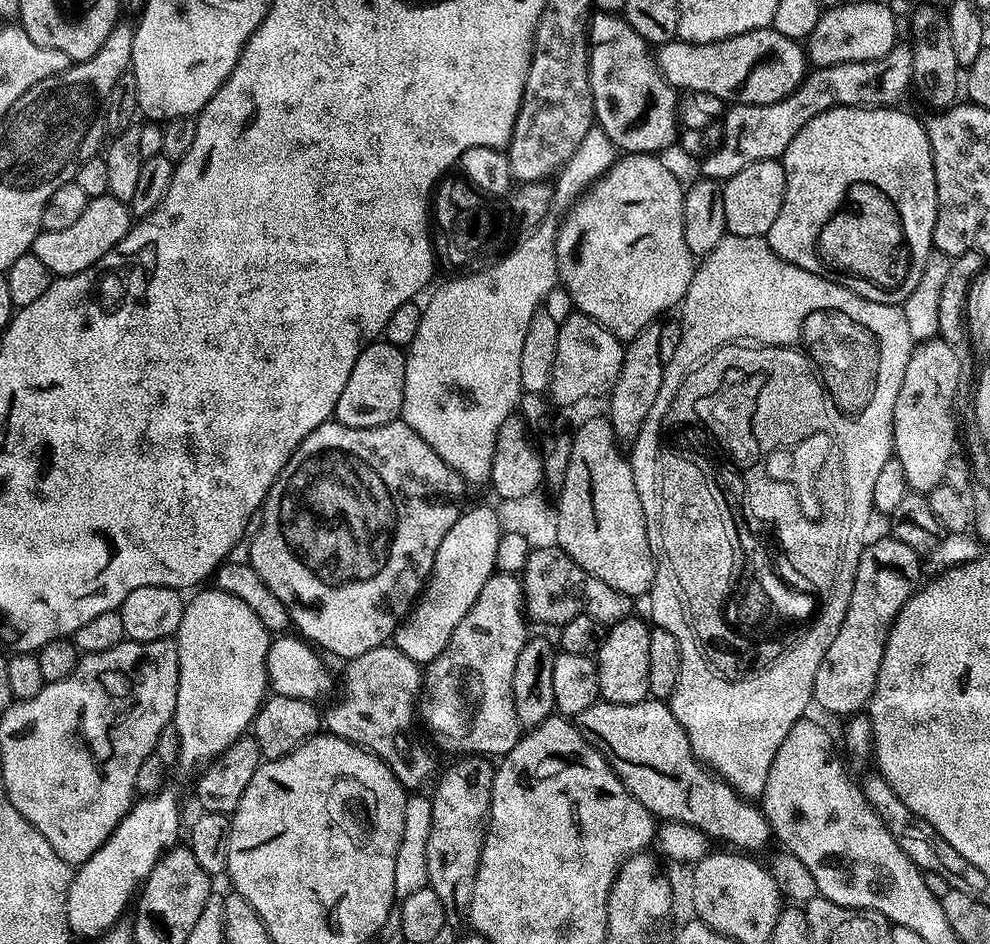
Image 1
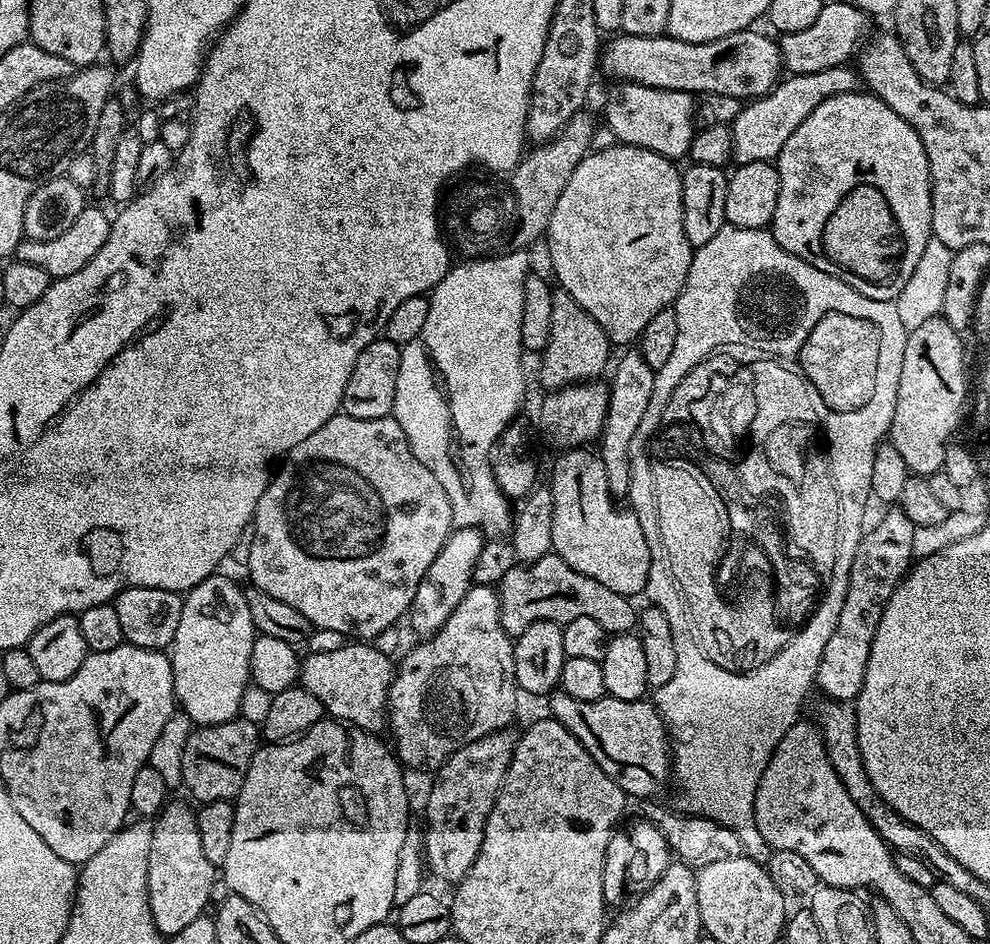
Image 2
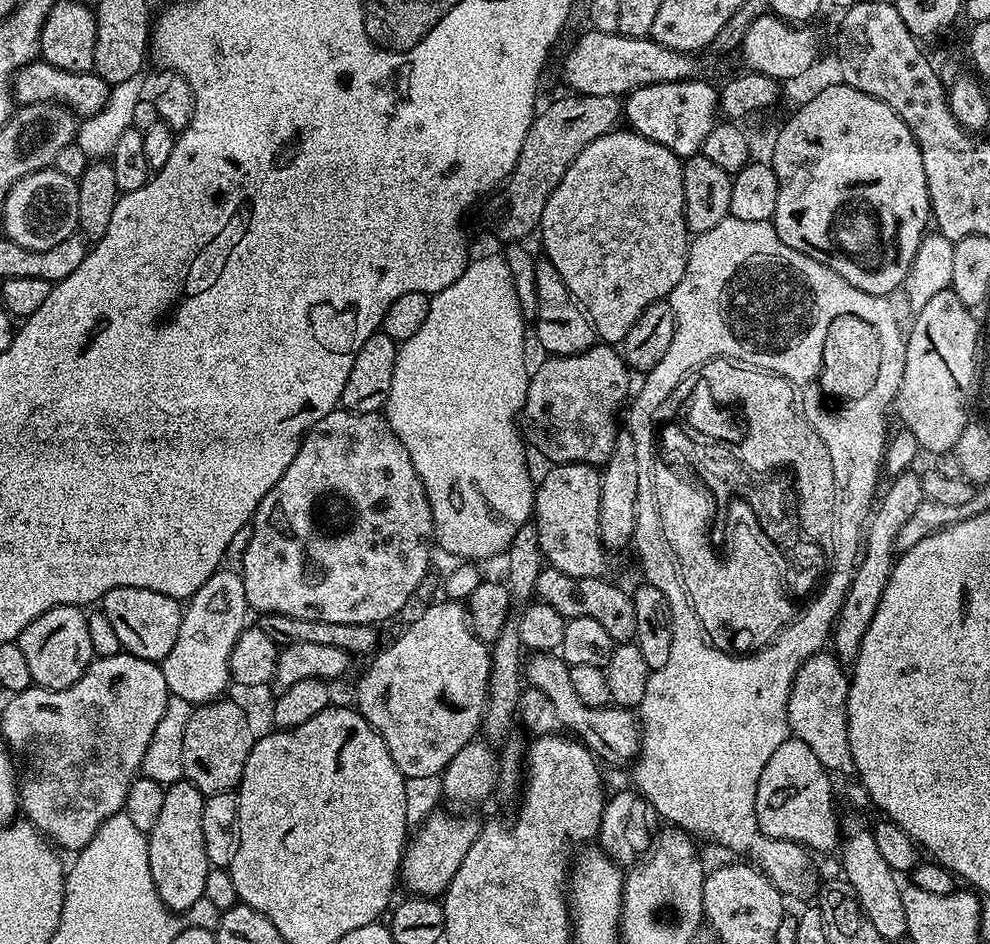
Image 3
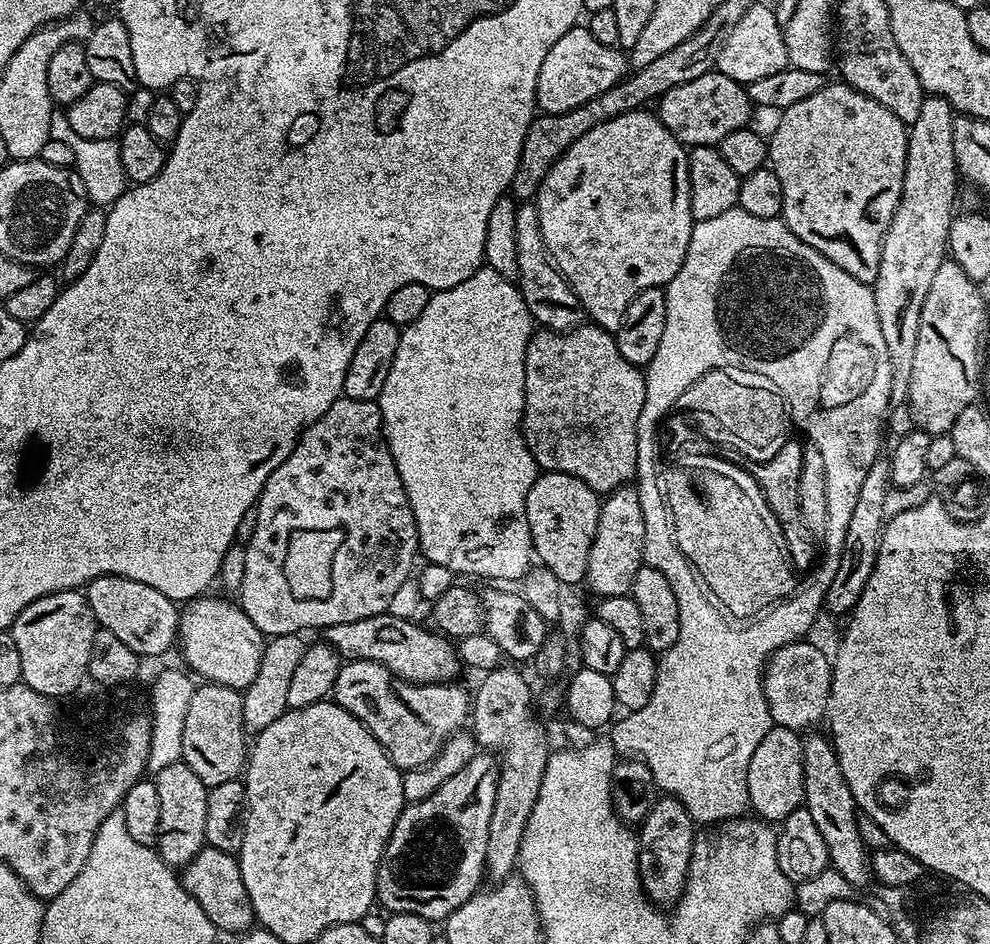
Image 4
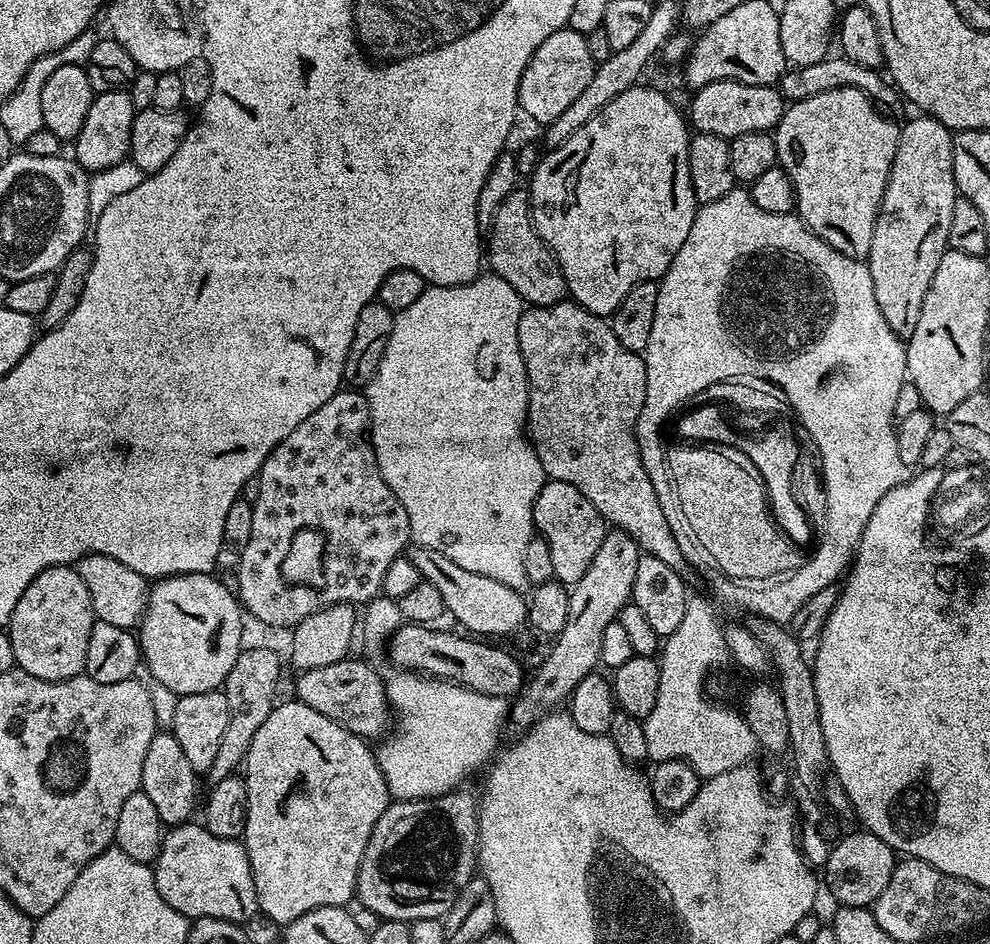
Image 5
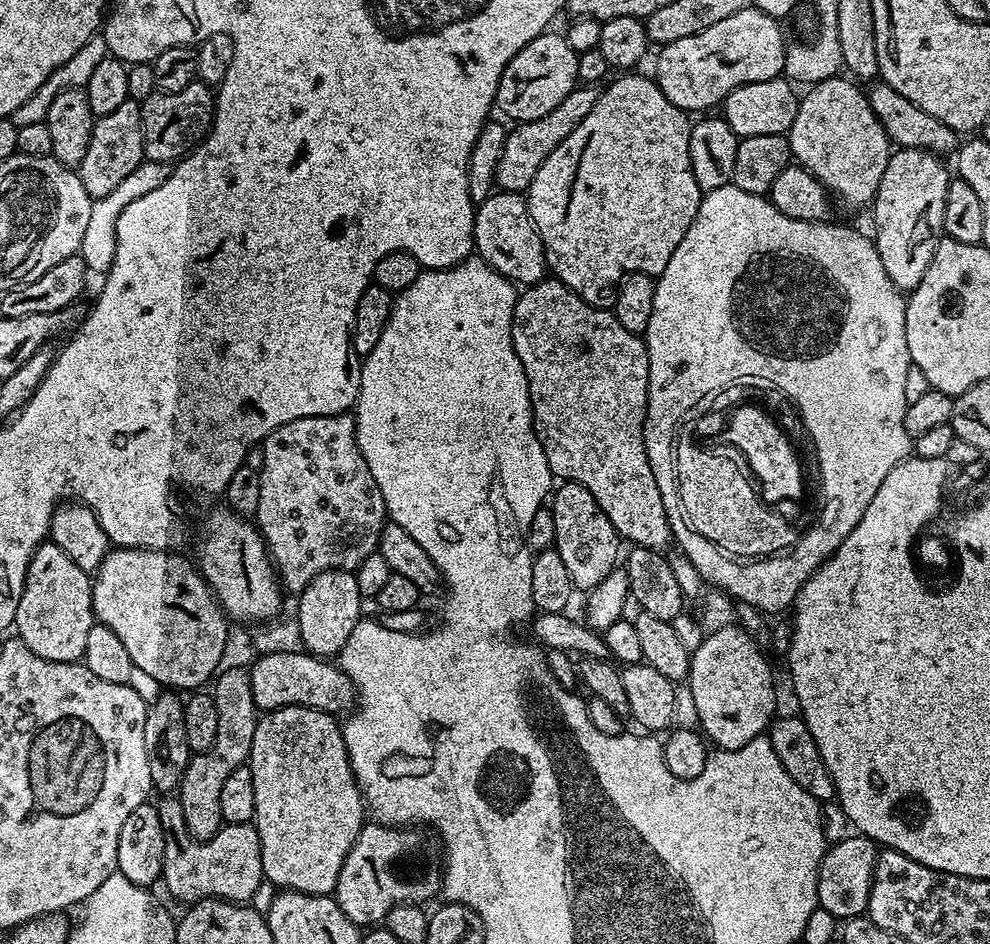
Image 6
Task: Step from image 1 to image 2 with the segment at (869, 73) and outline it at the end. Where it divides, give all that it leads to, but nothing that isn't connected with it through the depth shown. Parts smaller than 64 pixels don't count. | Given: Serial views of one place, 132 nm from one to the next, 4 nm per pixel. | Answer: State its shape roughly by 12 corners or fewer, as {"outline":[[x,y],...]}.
{"outline":[[843,64],[781,79],[730,127],[737,165],[775,161],[826,102],[855,92]]}

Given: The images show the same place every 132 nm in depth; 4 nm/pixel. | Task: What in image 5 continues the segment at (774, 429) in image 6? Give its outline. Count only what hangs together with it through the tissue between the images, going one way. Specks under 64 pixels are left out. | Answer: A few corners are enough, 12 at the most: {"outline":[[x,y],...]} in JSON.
{"outline":[[720,420],[720,438],[737,439],[764,480],[772,519],[794,543],[814,528],[792,487],[799,441],[776,428],[744,440]]}

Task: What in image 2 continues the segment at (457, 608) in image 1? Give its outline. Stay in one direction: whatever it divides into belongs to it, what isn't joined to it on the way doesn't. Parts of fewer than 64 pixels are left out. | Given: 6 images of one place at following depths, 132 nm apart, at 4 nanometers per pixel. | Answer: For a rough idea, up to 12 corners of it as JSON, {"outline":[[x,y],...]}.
{"outline":[[456,528],[406,616],[433,636],[473,585],[478,528]]}

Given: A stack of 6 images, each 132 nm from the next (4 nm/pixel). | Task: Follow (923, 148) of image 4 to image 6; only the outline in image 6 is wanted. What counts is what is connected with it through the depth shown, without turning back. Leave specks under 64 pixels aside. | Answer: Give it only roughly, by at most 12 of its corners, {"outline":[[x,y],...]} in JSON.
{"outline":[[897,147],[870,208],[901,290],[942,239],[950,173]]}

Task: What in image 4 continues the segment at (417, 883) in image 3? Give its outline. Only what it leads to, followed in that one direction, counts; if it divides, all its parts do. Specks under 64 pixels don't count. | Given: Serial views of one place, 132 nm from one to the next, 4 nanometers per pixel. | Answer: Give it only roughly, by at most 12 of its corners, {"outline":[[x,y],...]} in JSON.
{"outline":[[480,750],[405,803],[379,907],[443,922],[486,876],[499,773]]}

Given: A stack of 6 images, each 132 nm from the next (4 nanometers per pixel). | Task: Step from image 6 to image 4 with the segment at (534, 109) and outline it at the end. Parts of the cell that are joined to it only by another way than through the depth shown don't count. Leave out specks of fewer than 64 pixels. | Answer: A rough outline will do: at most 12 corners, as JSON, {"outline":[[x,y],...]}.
{"outline":[[571,28],[538,70],[539,111],[581,108],[625,79],[619,47]]}

